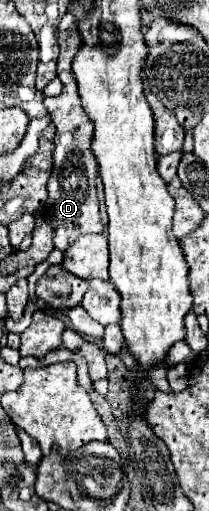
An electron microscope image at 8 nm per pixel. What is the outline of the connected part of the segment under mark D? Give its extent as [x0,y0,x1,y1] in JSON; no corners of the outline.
[42,60,104,250]

